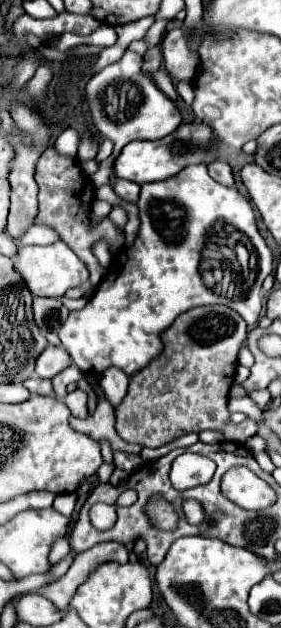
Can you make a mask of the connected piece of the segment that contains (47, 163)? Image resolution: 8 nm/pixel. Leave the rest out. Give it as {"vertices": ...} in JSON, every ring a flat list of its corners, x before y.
{"vertices":[[49,146,37,161,35,180,39,187,39,212,35,216,35,224,45,224,53,228,59,238,87,265,89,282,98,286,105,271,91,250,93,242,105,239,110,252,115,253,124,246,124,232,119,232,111,224,109,217,103,219,101,224,91,224,91,204,95,200,95,186,91,178,81,172,79,160,75,156,61,156,53,146]]}

